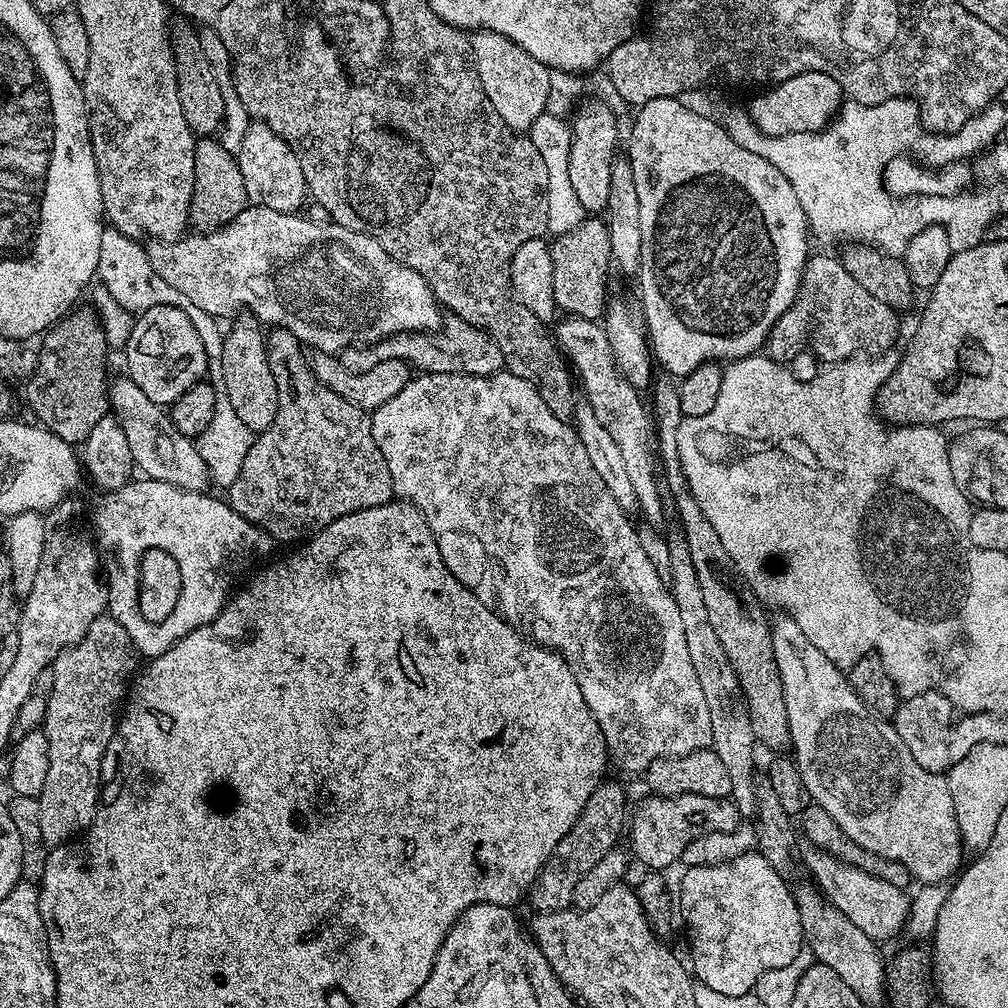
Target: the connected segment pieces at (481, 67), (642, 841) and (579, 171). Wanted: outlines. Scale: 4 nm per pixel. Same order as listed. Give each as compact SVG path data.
M476 30L470 36L472 53L476 55L478 78L482 82L482 90L486 90L486 98L490 98L490 106L498 110L498 115L506 126L510 126L517 134L527 133L534 118L547 111L547 95L550 94L550 70L538 58L526 54L522 46L510 42L502 34Z
M648 794L645 797L633 812L631 809L626 840L632 843L631 855L635 859L637 856L648 870L664 870L660 868L668 868L672 863L675 865L682 850L686 850L686 846L701 832L733 832L742 822L738 810L728 798L706 798L706 794Z
M592 99L594 100L584 100L571 117L572 141L568 169L570 184L574 186L574 192L578 194L585 213L600 214L604 212L606 198L610 198L610 166L618 155L616 143L620 140L620 128L616 125L617 113L609 108L604 100Z

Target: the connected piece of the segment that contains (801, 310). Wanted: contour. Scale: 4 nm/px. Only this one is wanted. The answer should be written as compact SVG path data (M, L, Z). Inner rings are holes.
M809 255L804 263L804 273L800 279L800 289L794 302L774 322L766 341L766 355L777 364L787 365L788 360L800 356L804 351L813 352L817 361L828 356L828 366L839 364L842 360L851 360L861 354L883 354L893 347L896 335L900 332L900 320L895 308L891 308L879 298L874 298L870 290L864 289L846 270L839 259L832 256Z

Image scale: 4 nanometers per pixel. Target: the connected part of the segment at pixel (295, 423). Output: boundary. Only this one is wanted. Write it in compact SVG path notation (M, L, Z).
M273 327L266 339L270 374L274 374L274 382L278 386L278 414L274 414L274 422L270 422L268 429L253 439L250 454L246 454L246 462L242 462L238 478L227 485L227 503L242 514L242 518L268 533L273 541L299 541L322 531L330 526L330 522L346 514L389 504L394 499L392 479L386 458L382 458L378 442L374 442L371 415L334 394L334 390L322 386L312 372L305 345L290 330Z

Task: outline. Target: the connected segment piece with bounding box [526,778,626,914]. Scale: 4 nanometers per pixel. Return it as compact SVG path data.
M611 778L605 779L594 790L594 794L590 794L590 798L586 798L586 806L582 806L582 814L578 814L578 822L574 822L574 826L562 838L562 842L558 842L558 846L554 850L554 854L550 854L550 858L542 866L540 873L534 878L531 888L528 889L527 899L532 899L532 904L538 911L543 914L551 914L554 912L563 912L572 908L572 899L574 898L574 886L578 886L578 882L583 876L589 872L600 859L611 850L617 847L622 840L622 833L626 828L626 808L624 812L624 788L620 784L615 784Z

